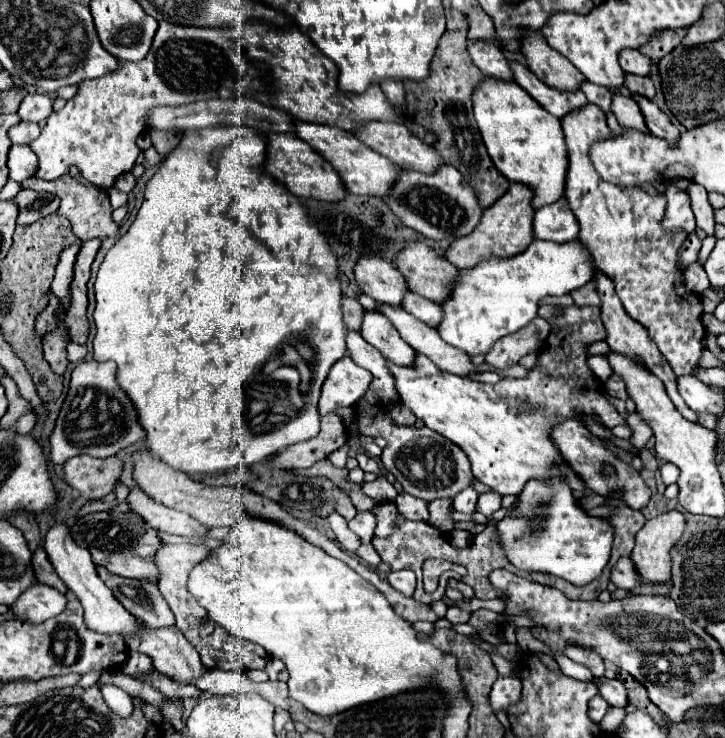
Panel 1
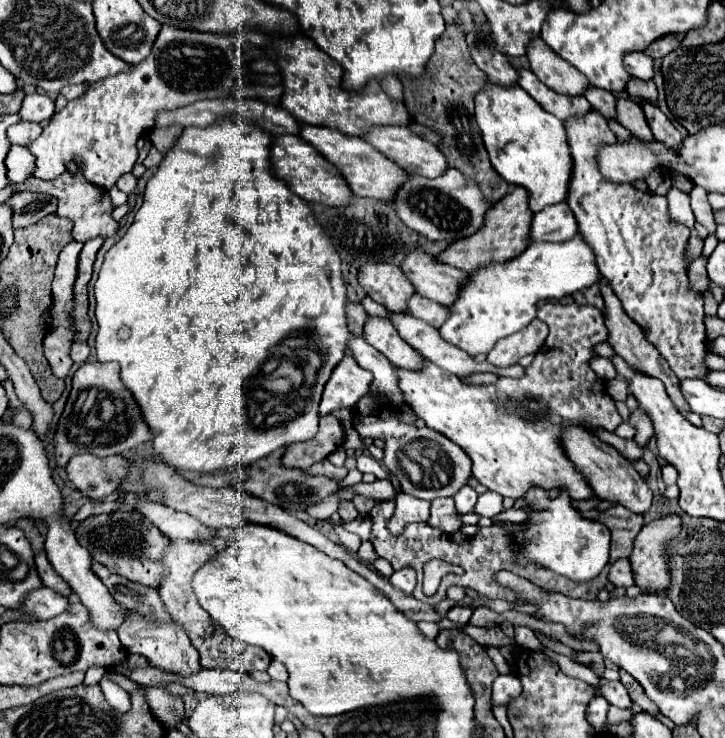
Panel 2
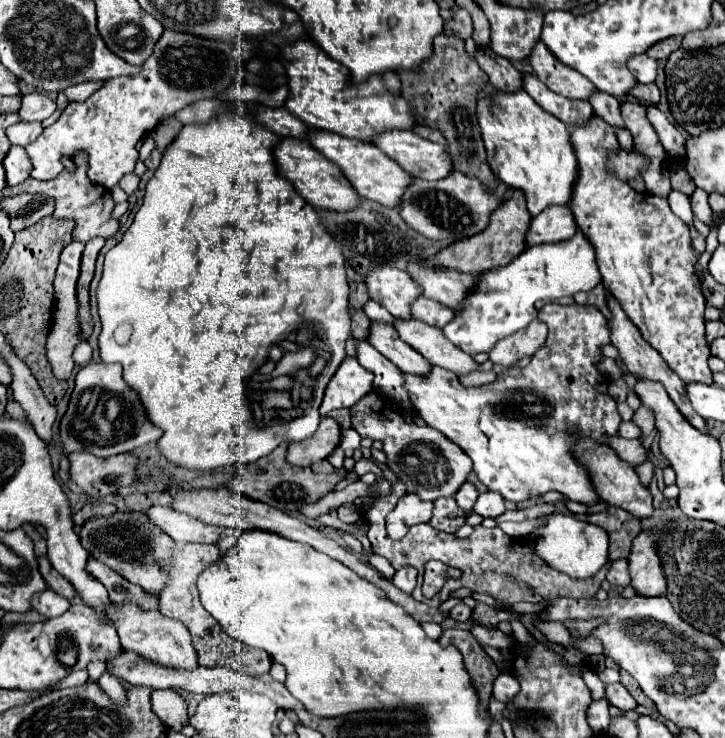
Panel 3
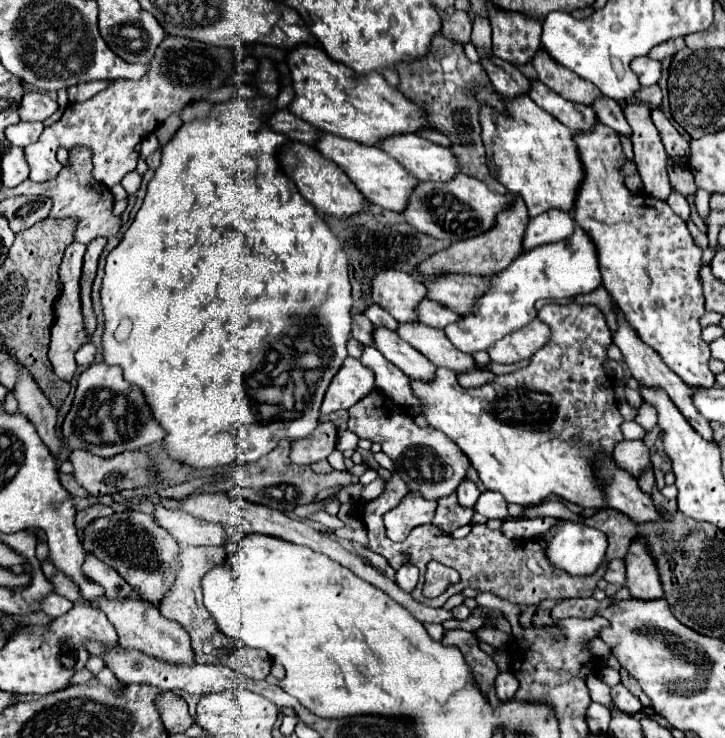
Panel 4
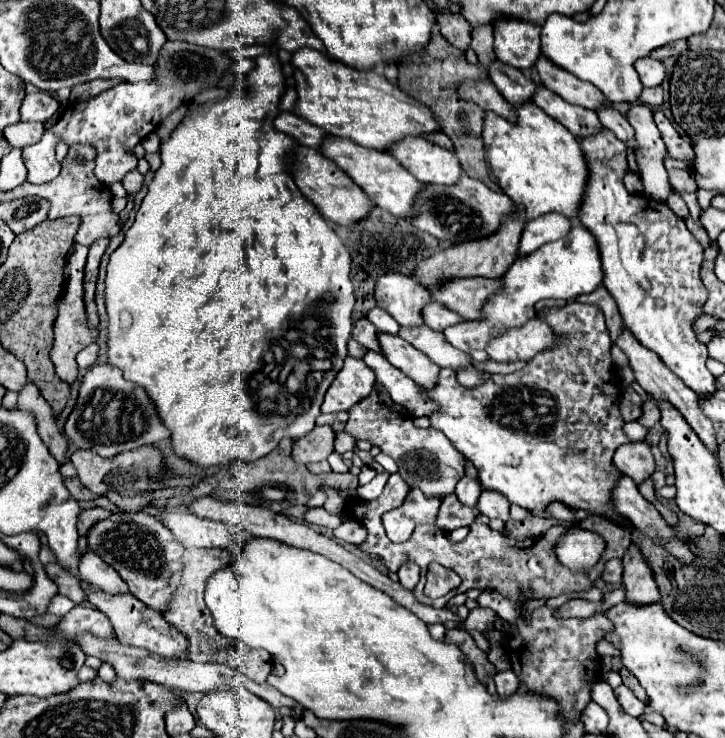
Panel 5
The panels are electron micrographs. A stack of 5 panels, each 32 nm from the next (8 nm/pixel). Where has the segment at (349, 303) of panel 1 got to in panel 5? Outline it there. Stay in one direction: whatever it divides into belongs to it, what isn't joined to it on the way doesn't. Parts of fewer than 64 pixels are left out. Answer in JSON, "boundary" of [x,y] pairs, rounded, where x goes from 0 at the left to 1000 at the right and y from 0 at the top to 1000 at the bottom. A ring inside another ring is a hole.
{"boundary":[[[494,431],[494,434],[488,436],[486,458],[494,461],[499,469],[524,477],[521,466],[519,466],[519,444],[516,444],[516,439],[513,439],[508,431]]]}

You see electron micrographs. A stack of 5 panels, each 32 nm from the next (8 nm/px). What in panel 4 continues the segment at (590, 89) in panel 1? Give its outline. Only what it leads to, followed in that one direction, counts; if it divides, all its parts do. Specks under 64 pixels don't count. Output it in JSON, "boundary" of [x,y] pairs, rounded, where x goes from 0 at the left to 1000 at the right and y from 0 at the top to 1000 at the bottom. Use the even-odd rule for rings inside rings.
{"boundary":[[[828,130],[819,136],[817,141],[822,157],[841,173],[847,173],[852,182],[869,182],[869,171],[863,165],[863,160],[858,157],[858,146],[850,136],[839,133],[839,130]]]}

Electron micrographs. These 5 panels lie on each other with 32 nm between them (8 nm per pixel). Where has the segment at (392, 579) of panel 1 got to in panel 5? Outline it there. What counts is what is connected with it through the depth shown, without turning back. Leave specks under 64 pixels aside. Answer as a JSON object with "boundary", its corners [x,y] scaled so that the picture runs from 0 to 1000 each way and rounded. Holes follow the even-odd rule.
{"boundary":[[[568,762],[554,764],[554,770],[549,772],[549,789],[560,799],[571,799],[571,794],[577,791],[577,783],[579,783],[579,770],[574,770],[574,764],[568,764]]]}

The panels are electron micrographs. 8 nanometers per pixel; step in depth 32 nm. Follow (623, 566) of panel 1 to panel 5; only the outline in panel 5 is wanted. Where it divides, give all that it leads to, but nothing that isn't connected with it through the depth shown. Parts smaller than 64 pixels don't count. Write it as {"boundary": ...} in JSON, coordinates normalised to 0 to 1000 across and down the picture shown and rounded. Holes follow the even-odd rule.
{"boundary":[[[841,759],[836,762],[836,770],[830,775],[830,786],[841,791],[858,791],[858,759]]]}

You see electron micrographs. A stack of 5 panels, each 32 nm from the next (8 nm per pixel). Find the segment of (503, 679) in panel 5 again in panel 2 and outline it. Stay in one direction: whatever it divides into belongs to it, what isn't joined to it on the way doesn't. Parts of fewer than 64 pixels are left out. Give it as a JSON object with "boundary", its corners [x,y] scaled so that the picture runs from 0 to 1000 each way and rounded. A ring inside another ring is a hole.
{"boundary":[[[687,916],[679,930],[679,954],[703,954],[720,938],[720,927],[712,916]]]}

